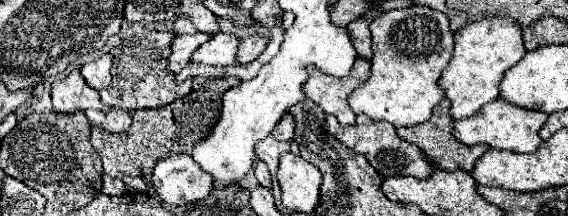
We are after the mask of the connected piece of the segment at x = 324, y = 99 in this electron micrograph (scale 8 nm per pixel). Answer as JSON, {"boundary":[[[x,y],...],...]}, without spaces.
{"boundary":[[[357,58],[357,64],[345,78],[331,78],[321,72],[311,72],[309,80],[303,84],[303,92],[307,98],[319,104],[325,114],[333,114],[345,126],[353,126],[355,112],[351,110],[347,98],[369,76],[371,76],[371,64],[365,58]]]}

